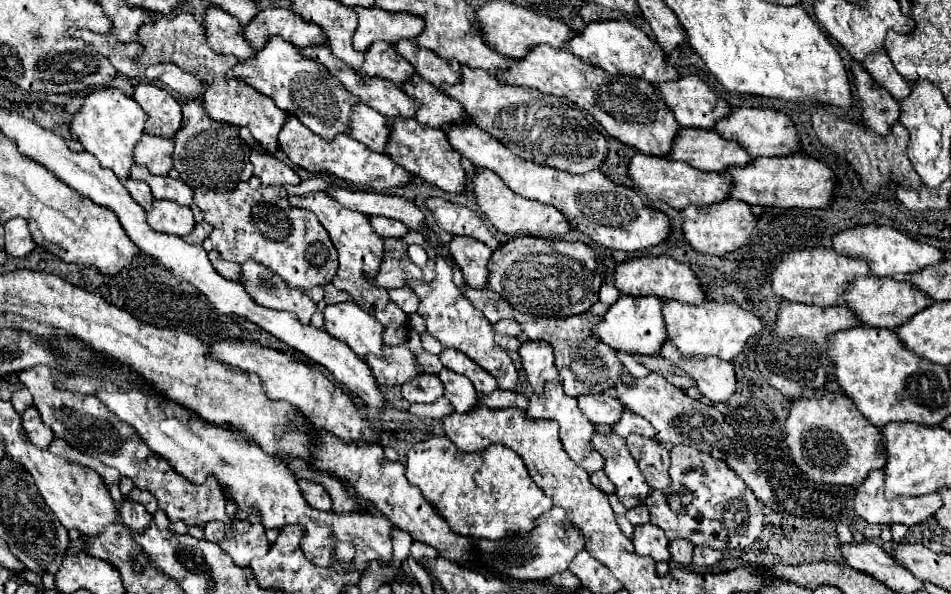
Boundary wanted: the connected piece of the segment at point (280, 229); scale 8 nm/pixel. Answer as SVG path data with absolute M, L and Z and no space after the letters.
M250 177L238 183L230 193L202 193L194 191L194 203L202 209L204 221L214 227L210 233L214 249L224 259L244 263L254 259L278 273L288 285L312 289L328 285L338 269L338 253L330 241L328 231L308 209L292 207L284 187L266 187L260 179Z

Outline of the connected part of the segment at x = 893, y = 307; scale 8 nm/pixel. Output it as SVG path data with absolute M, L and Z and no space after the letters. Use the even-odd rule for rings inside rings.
M872 275L854 279L842 297L844 297L844 303L862 319L862 323L870 327L886 327L886 329L902 327L918 311L926 309L932 303L930 297L918 287L914 287L908 279L898 281L898 279L880 279Z

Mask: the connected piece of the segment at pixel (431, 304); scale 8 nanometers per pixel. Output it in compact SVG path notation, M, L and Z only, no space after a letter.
M438 259L436 279L432 283L426 283L420 279L410 279L408 287L412 287L416 291L416 295L420 297L418 315L424 317L428 333L432 337L436 337L442 343L442 347L454 347L454 349L462 351L464 355L468 355L474 363L478 363L482 369L486 369L490 375L494 375L500 391L514 391L516 369L512 365L512 359L508 357L508 353L502 347L498 347L494 343L494 329L492 329L490 321L484 315L480 315L480 311L476 311L476 307L472 307L472 303L468 299L464 299L460 289L454 285L452 267L448 267L448 263L444 259Z

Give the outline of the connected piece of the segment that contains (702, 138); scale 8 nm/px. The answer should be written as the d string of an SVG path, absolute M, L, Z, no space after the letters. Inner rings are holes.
M692 127L678 131L670 159L688 163L700 171L726 171L728 167L744 167L752 161L736 141L724 139L714 129Z

